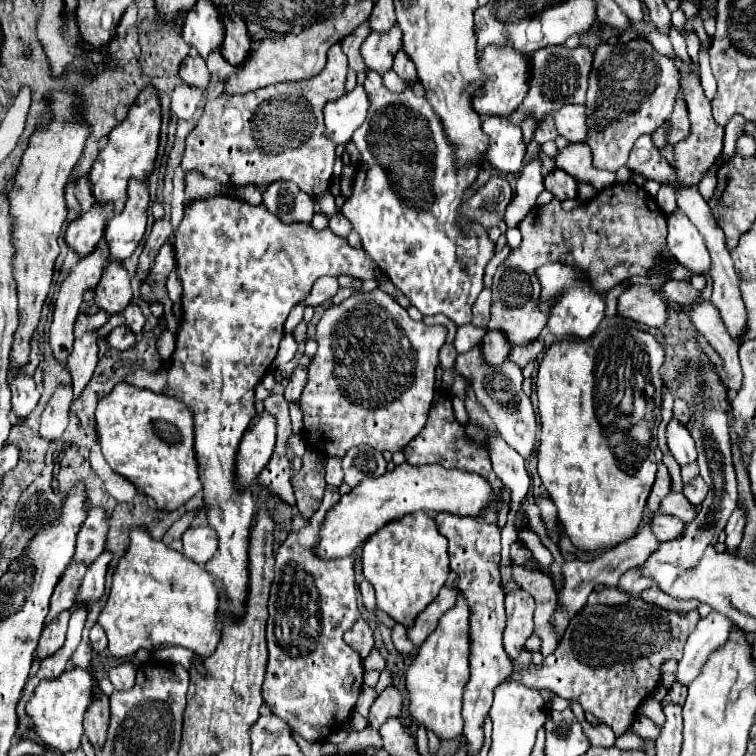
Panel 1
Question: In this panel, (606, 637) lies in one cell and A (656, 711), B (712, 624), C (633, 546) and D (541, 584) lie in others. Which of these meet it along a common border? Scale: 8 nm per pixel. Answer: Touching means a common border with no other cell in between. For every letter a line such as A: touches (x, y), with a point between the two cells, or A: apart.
A: touches (640, 704)
B: touches (687, 640)
C: touches (572, 617)
D: touches (554, 649)

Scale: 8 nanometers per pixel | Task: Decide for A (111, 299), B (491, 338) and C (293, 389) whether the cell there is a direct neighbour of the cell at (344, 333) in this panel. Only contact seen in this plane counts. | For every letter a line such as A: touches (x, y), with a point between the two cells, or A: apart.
A: apart
B: apart
C: touches (305, 384)

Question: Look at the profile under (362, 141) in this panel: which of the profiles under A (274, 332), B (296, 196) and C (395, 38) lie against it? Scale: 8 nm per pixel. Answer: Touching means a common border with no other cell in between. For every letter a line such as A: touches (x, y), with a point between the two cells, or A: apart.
A: touches (370, 257)
B: apart
C: touches (376, 70)

